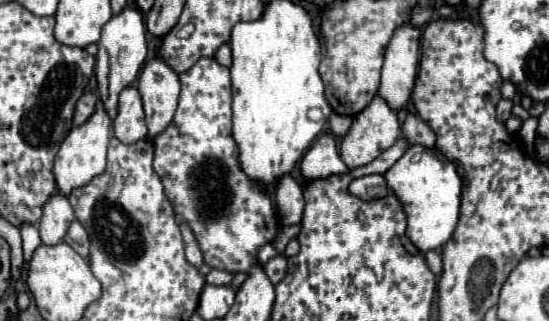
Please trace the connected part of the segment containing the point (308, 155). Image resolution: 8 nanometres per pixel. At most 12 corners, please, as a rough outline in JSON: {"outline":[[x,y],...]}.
{"outline":[[318,135],[300,161],[304,185],[348,173],[334,137]]}

